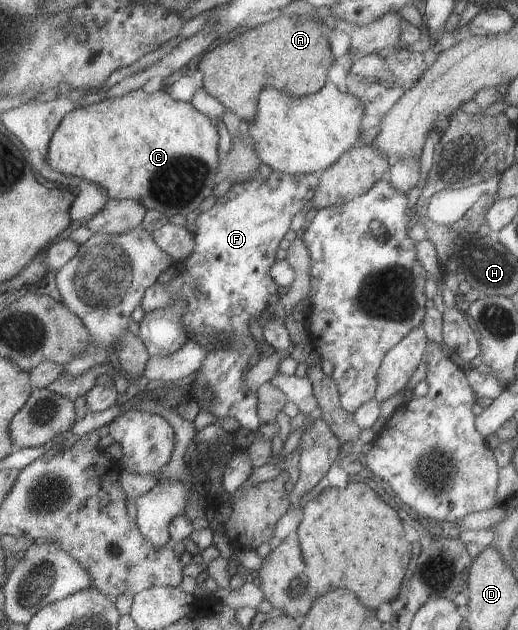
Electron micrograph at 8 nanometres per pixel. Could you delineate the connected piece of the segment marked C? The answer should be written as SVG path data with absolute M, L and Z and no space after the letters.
M138 88L119 98L106 98L68 112L53 133L47 157L56 171L97 183L109 198L133 199L148 210L158 210L168 217L176 213L187 216L197 211L221 181L218 143L218 126L192 102L178 101L164 90L152 93Z

